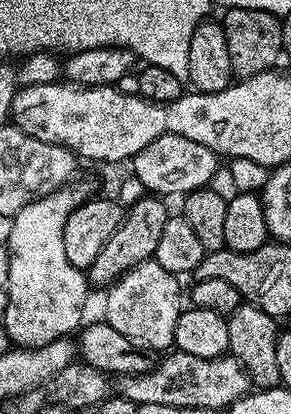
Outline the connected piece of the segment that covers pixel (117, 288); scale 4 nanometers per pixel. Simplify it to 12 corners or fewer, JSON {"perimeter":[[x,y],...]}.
{"perimeter":[[135,265],[104,292],[104,322],[168,352],[183,310],[178,276]]}

